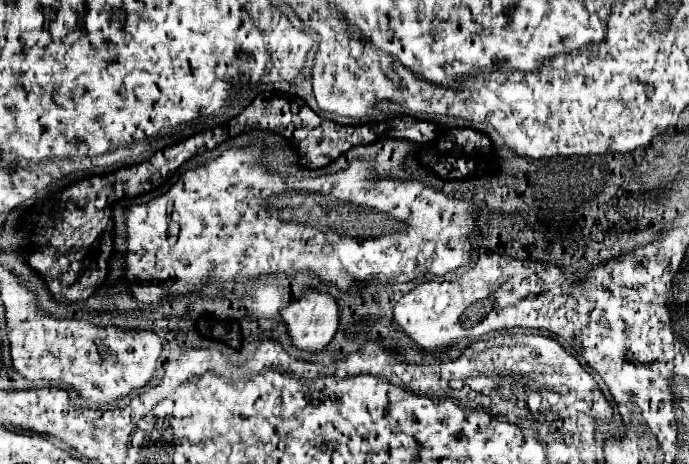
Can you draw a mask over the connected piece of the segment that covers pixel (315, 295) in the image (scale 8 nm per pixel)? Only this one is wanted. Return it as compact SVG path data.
M306 288L300 294L300 298L288 304L286 308L282 308L280 314L284 322L288 324L288 332L294 340L294 346L300 350L308 350L308 352L322 352L328 346L328 342L334 338L338 330L338 322L340 322L338 300L332 294L324 294L314 288Z

